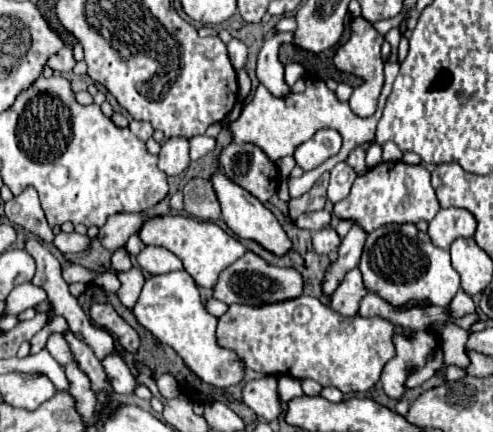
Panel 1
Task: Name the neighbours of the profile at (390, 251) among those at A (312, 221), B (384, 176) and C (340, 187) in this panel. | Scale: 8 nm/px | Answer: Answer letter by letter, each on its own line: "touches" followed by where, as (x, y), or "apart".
A: apart
B: touches (391, 223)
C: apart

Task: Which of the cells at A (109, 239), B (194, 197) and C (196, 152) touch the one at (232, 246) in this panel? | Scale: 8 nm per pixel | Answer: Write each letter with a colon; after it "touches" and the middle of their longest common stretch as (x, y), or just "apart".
A: touches (143, 224)
B: touches (198, 218)
C: apart

